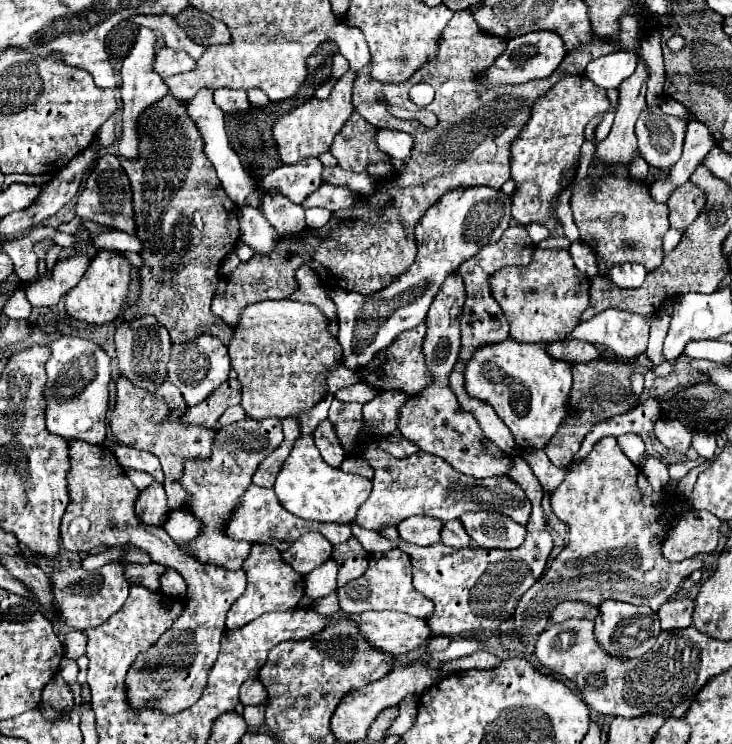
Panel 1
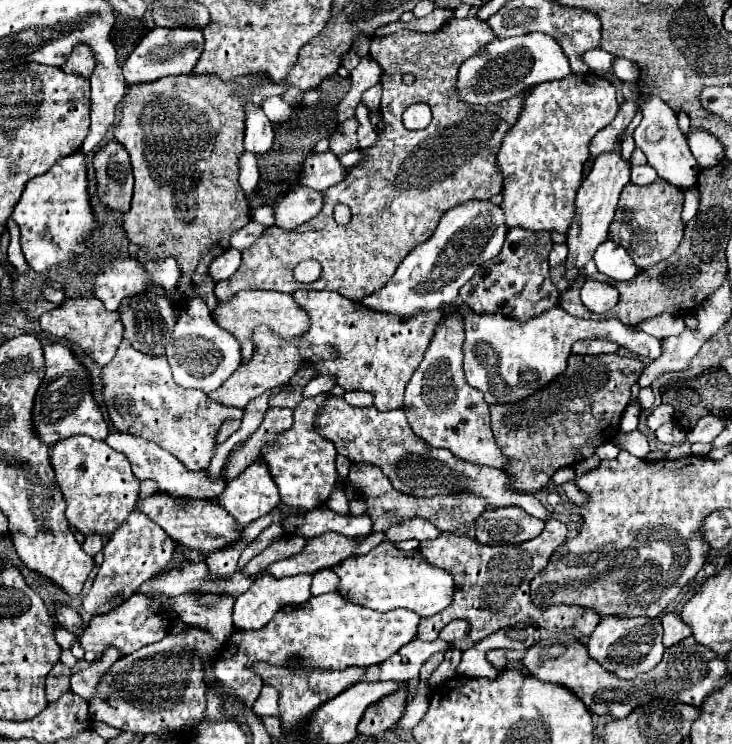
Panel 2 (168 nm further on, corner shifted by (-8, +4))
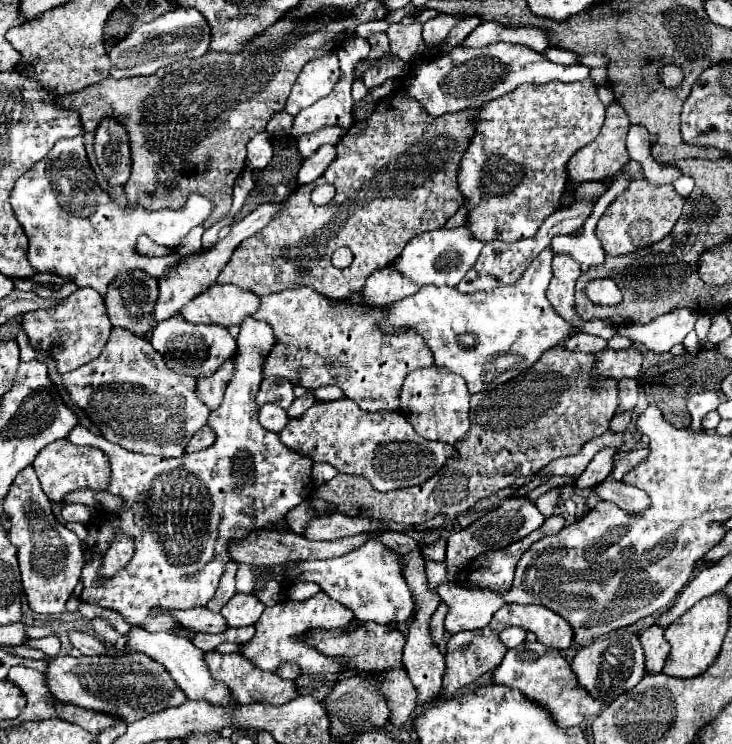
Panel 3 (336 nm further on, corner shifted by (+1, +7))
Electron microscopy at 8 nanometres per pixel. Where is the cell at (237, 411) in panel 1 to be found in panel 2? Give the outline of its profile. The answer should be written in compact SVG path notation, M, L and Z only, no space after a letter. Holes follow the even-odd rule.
M224 420L222 422L222 426L218 428L218 434L216 434L216 442L218 444L222 444L222 442L226 442L236 430L240 428L240 420Z

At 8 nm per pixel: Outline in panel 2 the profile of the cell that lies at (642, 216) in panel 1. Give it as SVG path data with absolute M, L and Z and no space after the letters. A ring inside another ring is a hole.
M656 178L646 186L624 186L608 238L624 247L638 268L644 270L648 266L654 266L656 262L668 258L682 240L682 198L682 190L676 190L676 186L668 186L668 182L664 182L662 178Z

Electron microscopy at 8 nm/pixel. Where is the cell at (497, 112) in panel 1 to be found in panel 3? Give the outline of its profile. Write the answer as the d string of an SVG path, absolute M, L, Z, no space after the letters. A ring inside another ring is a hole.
M407 83L397 85L387 97L383 97L367 119L351 125L351 129L337 143L337 157L329 169L317 181L301 185L295 193L291 193L285 211L275 217L271 225L245 239L237 251L233 251L227 267L223 267L215 283L231 283L253 291L259 297L305 285L315 287L329 299L347 299L351 291L359 291L363 287L365 279L373 271L391 265L413 237L445 227L447 219L451 219L465 203L457 175L459 163L475 137L479 109L463 109L457 113L431 117L415 103L415 99L407 99L407 95L403 95L403 87L407 87ZM321 183L333 185L337 193L329 205L315 207L311 203L311 191ZM337 247L349 247L353 251L355 259L345 269L337 269L331 263L331 255ZM297 267L305 267L307 273L297 273Z

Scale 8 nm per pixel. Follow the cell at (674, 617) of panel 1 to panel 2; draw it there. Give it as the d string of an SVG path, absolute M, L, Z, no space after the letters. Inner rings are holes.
M668 612L668 614L662 616L662 628L664 628L664 630L662 630L662 632L664 632L664 634L662 634L662 644L664 644L666 648L682 642L682 640L688 638L690 632L692 632L692 630L688 630L688 626L684 626L682 618L676 616L676 614L672 614L672 612Z

